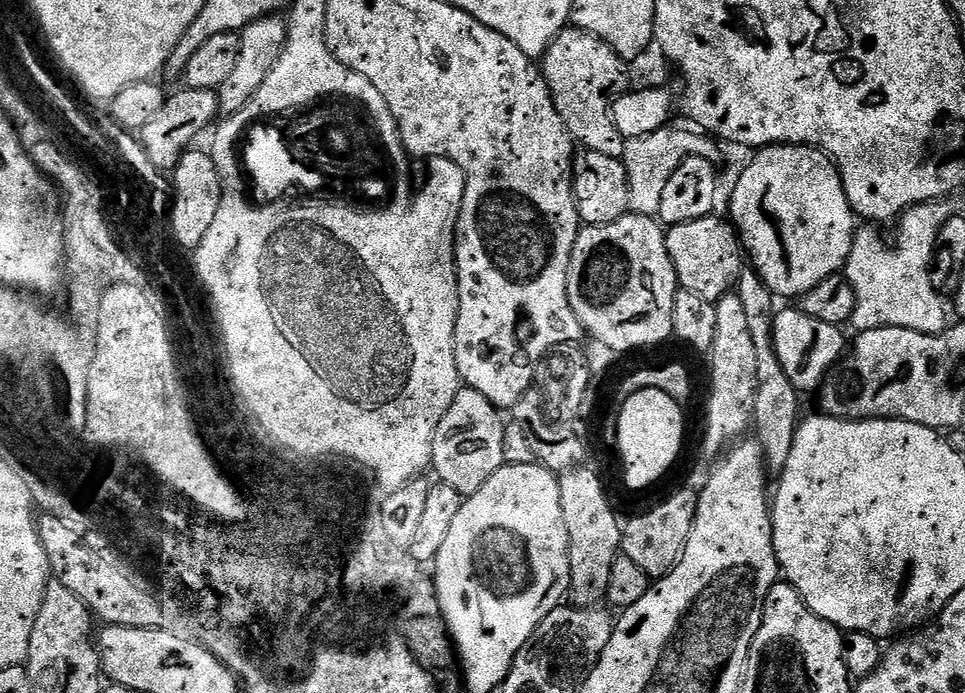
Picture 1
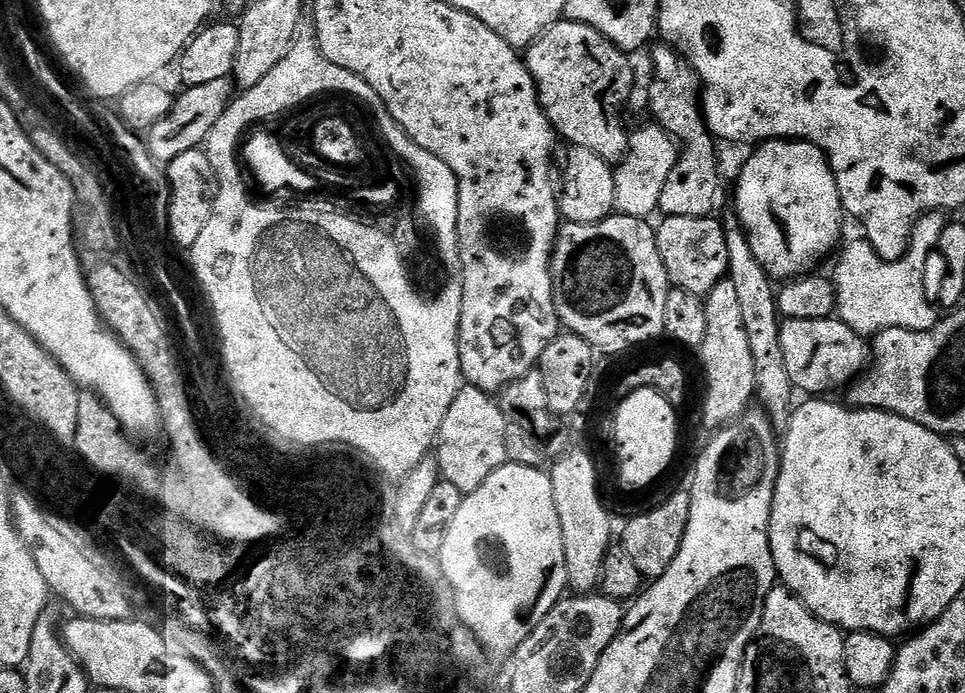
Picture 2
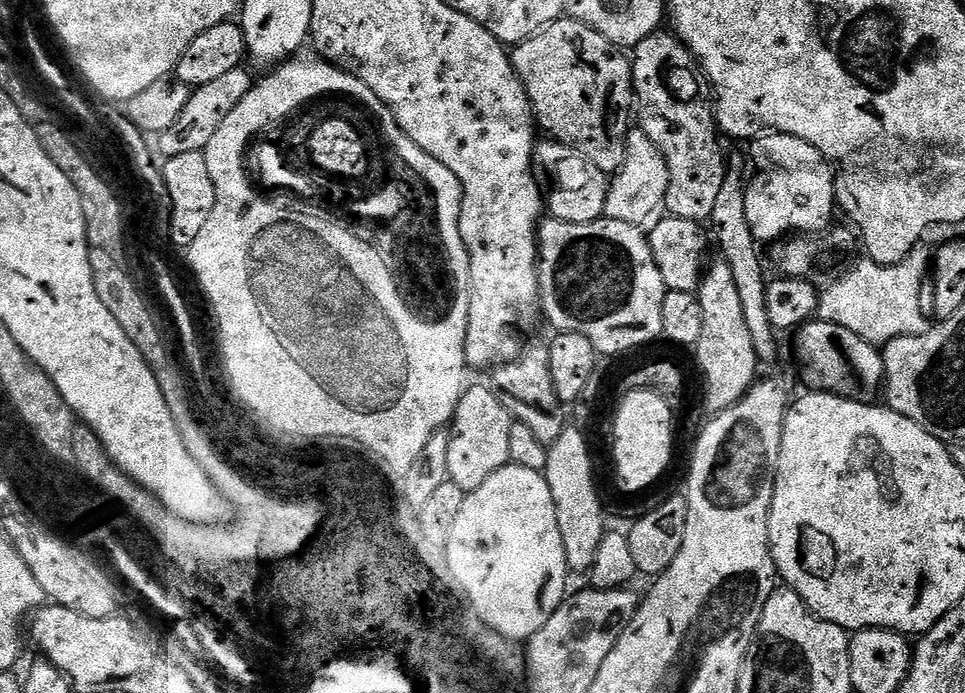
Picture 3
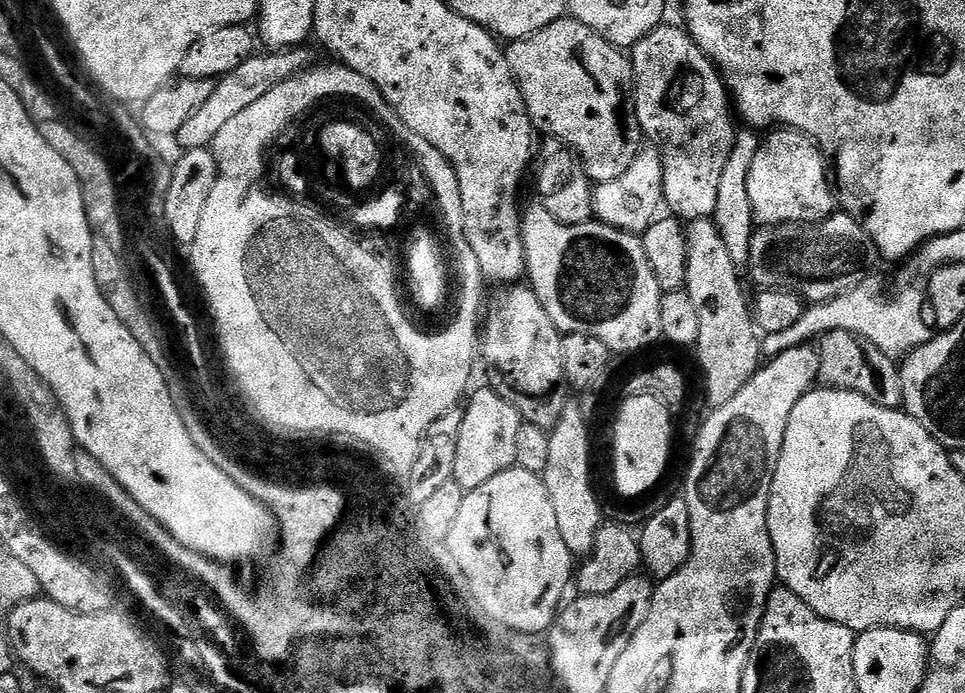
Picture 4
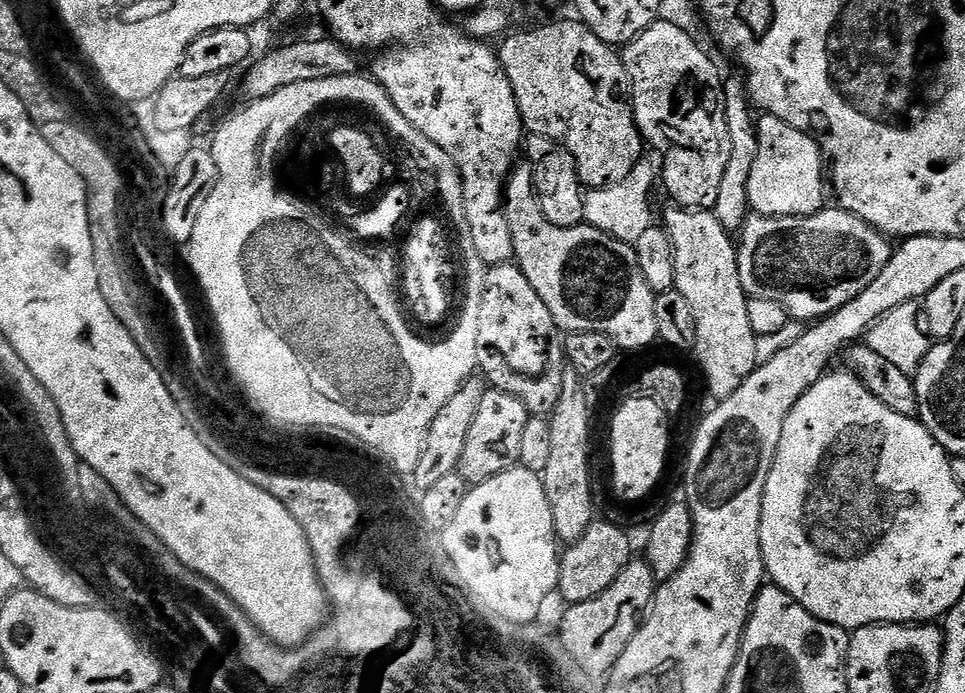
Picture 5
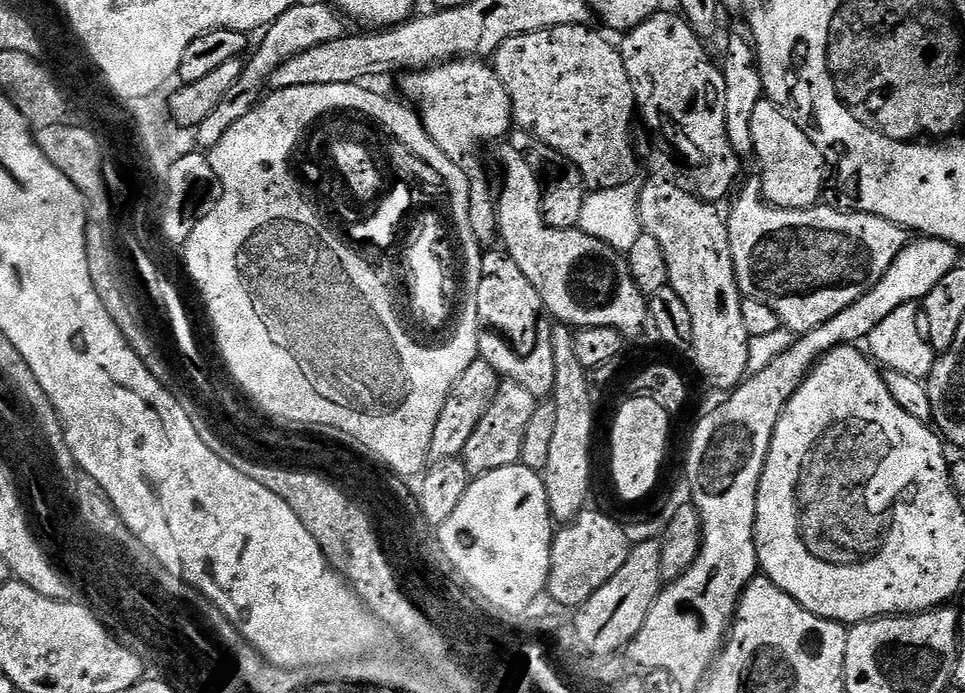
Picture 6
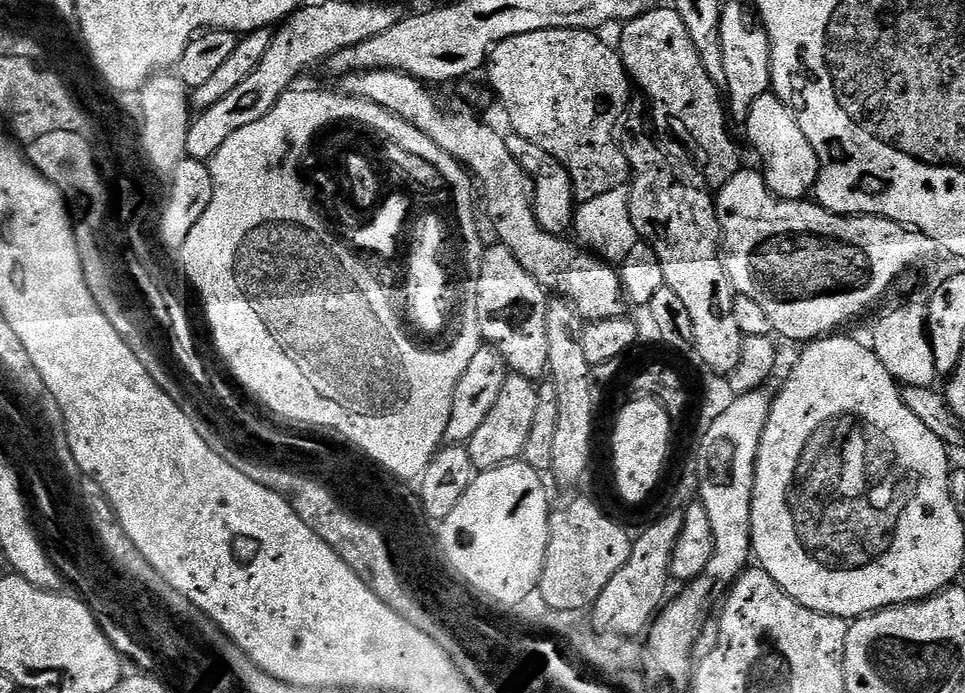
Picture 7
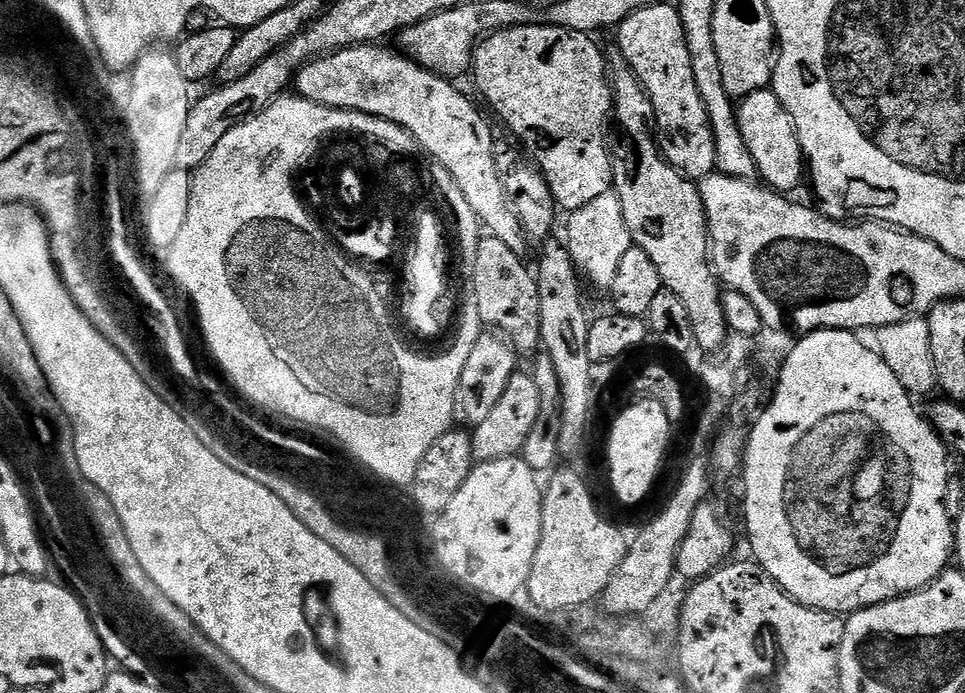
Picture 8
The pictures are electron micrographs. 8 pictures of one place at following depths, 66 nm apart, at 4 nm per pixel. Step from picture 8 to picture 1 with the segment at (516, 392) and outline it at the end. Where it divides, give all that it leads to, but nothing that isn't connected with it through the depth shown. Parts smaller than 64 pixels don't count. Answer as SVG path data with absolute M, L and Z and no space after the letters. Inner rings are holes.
M461 386L450 402L450 410L438 422L438 430L432 435L431 471L436 471L439 483L458 490L465 498L473 496L500 468L504 467L502 434L506 423L501 409L495 408L478 390Z

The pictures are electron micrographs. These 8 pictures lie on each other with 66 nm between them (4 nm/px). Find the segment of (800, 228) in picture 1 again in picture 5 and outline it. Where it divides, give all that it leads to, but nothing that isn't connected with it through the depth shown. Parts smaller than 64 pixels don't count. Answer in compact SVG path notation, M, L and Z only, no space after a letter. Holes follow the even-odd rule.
M767 114L756 120L756 133L758 158L754 158L754 170L750 170L749 209L762 216L812 216L825 207L826 164L820 145L807 132Z

